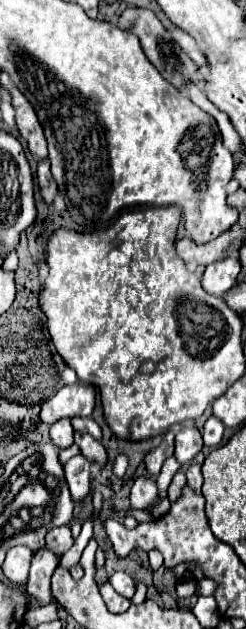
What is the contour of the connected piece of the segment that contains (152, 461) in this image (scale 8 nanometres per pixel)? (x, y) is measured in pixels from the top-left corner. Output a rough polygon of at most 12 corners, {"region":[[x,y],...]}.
{"region":[[175,432],[161,438],[145,456],[145,468],[157,476],[163,462],[173,456]]}

